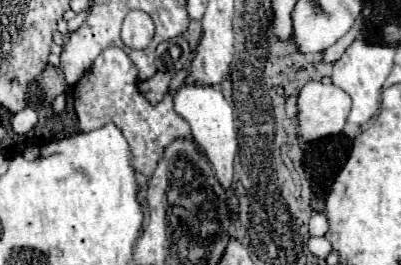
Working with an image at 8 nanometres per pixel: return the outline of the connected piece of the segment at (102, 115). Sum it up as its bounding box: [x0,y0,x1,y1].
[75,47,193,175]

